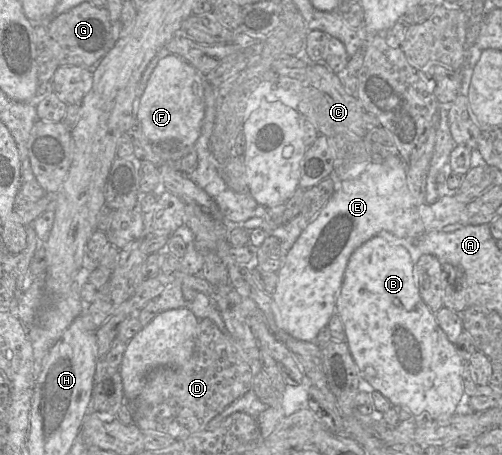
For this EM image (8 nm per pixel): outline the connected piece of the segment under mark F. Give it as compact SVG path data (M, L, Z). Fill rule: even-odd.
M174 54L159 60L141 96L136 118L152 143L176 142L193 147L201 133L205 115L204 76Z

